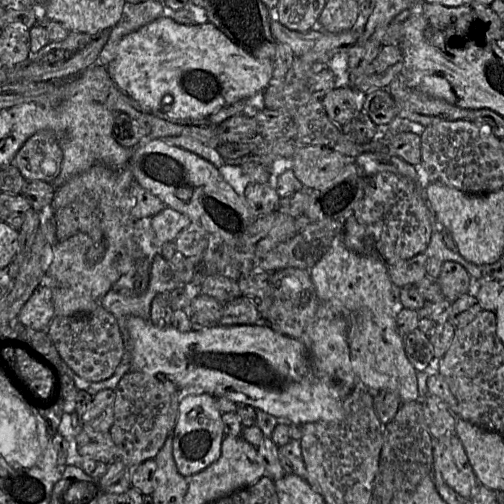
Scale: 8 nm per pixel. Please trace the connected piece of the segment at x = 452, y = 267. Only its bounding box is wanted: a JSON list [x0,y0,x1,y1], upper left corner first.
[437,261,481,303]

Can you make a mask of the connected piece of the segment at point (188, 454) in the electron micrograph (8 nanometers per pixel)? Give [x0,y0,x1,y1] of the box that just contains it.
[173,393,224,477]

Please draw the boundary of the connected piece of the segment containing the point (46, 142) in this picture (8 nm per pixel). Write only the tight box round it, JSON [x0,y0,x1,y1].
[12,130,63,181]

